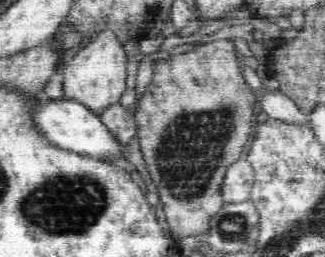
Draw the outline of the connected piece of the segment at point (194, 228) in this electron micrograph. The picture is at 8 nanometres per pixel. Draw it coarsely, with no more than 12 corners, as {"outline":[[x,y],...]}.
{"outline":[[232,41],[155,60],[135,120],[170,235],[209,231],[256,97]]}

